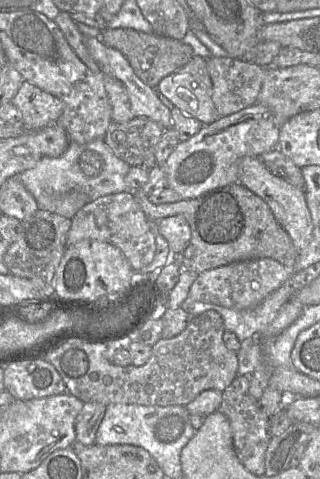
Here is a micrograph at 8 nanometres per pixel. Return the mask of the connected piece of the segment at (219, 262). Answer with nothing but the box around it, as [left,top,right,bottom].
[135,182,298,274]

